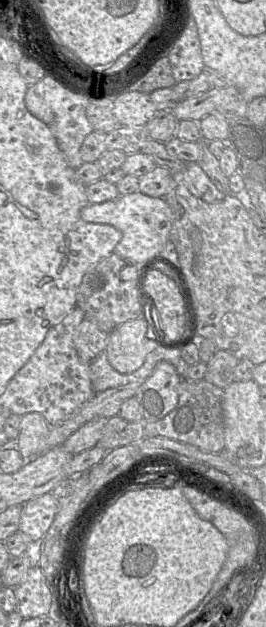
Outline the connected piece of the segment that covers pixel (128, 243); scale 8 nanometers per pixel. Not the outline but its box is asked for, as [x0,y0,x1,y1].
[80,191,172,268]

